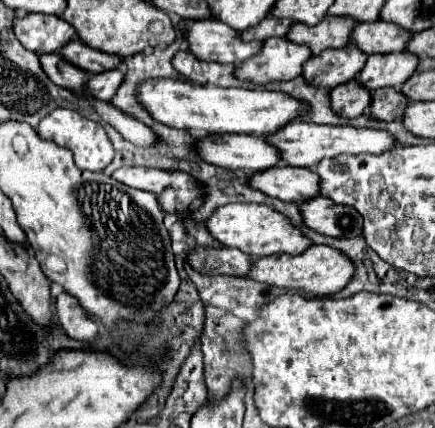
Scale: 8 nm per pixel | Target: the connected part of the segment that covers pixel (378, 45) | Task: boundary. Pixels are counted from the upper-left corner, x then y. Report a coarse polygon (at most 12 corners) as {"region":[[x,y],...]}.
{"region":[[361,22],[351,40],[365,54],[405,50],[409,36],[391,22]]}

